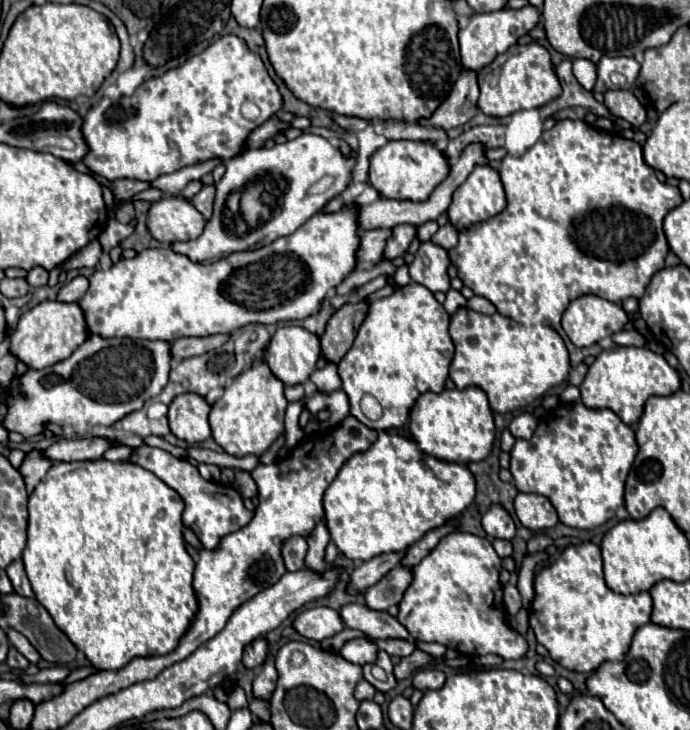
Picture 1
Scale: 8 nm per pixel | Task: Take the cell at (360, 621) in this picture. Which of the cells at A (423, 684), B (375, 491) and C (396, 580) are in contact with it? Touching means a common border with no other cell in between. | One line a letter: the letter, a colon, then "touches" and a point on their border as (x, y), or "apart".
A: apart
B: apart
C: touches (371, 609)

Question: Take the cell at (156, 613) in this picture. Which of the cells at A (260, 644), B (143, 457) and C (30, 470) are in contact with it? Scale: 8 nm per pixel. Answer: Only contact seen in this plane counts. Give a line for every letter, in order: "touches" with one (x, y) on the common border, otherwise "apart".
A: apart
B: touches (165, 484)
C: touches (41, 479)

